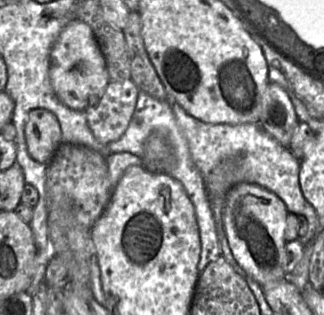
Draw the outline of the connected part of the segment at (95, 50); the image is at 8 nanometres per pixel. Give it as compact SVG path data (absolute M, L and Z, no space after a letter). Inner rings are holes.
M74 19L62 29L51 49L49 75L56 96L68 108L85 111L98 104L111 79L107 61L90 25Z

